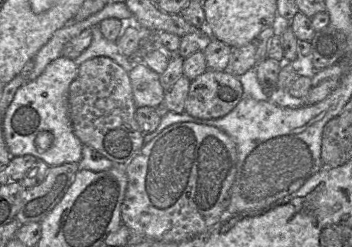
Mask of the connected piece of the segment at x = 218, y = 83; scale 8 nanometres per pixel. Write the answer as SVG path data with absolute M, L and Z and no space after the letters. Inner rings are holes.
M207 69L191 81L185 101L185 112L200 119L226 116L240 102L242 84L230 71Z

